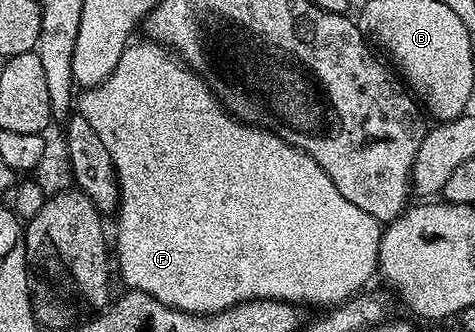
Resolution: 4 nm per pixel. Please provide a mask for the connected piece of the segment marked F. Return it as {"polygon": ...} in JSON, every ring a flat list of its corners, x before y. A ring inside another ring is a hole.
{"polygon":[[144,41,126,45,123,56,119,56,119,64,115,64,115,72,111,72,103,84,86,89,82,93,85,95,79,98,80,114,87,120,87,124,91,124,91,128,95,128,99,140,103,140,111,155,111,164,115,164,117,186,121,190,121,200,115,215,115,266,121,269,121,278,126,282,124,285,131,290,147,292,155,296,155,300,188,314,215,314,218,310,226,310,253,298,277,298,281,302,306,302,309,306,332,308,346,298,354,297,364,287,361,285,377,274,382,223,365,214,363,208,355,208,355,204,351,204,351,200,347,200,347,196,343,196,343,192,331,184,331,176,327,176,327,172,323,172,323,168,319,168,319,164,315,164,307,152,284,142,269,130,234,118,214,96,213,90,200,74,189,69,160,42]]}

